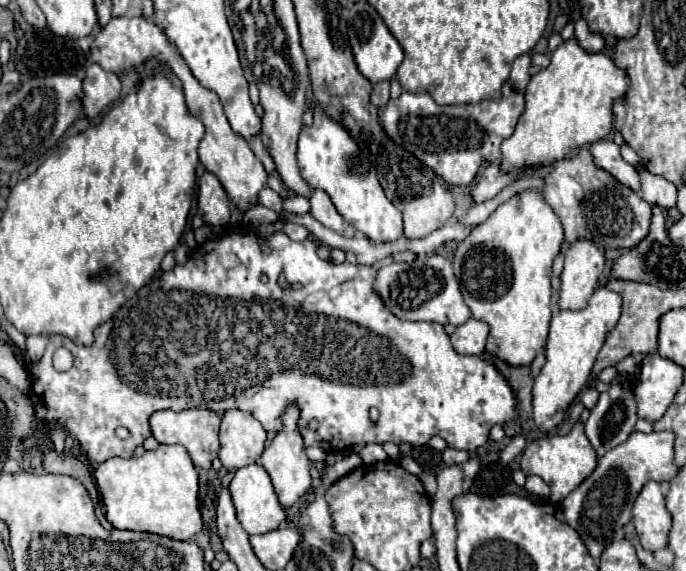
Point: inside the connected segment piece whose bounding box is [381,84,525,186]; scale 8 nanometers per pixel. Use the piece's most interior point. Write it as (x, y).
(455, 141)

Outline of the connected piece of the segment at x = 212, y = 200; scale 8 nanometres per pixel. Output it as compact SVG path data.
M205 172L199 180L199 216L205 220L209 226L225 226L229 222L229 198L219 184L219 180Z

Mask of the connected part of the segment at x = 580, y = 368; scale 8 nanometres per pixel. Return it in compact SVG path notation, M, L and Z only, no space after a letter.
M607 286L593 292L587 306L581 310L561 310L551 318L551 330L545 346L547 362L543 364L533 386L533 422L539 430L549 432L557 428L571 406L573 398L585 388L595 358L607 340L607 334L615 328L621 316L621 296Z

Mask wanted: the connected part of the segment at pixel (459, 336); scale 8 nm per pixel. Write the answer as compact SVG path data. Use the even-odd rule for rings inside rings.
M469 318L465 324L457 326L451 336L451 344L459 354L483 354L489 336L489 326L481 320Z

